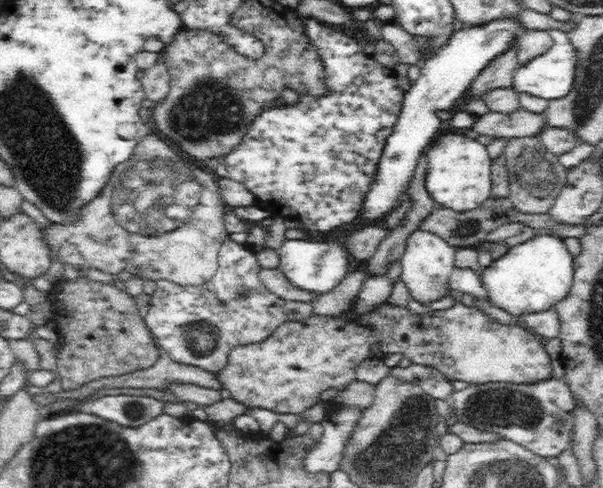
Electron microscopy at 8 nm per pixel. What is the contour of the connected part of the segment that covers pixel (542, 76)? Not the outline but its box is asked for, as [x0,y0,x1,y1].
[510,28,575,102]

